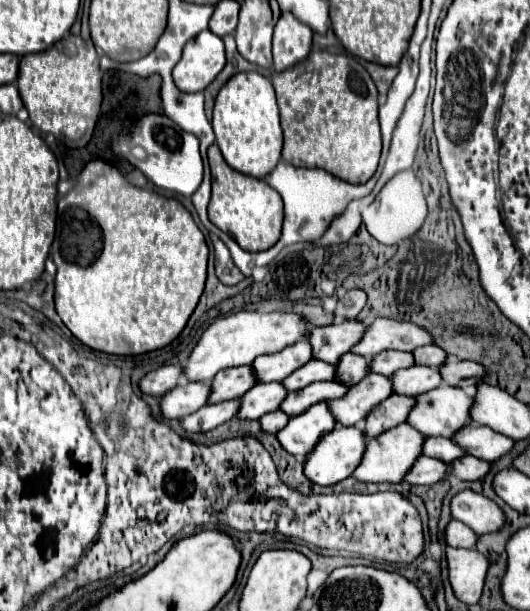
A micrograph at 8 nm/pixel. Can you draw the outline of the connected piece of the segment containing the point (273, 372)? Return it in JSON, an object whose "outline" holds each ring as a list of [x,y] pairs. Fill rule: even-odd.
{"outline":[[[302,339],[300,343],[294,343],[294,347],[286,347],[274,355],[262,355],[250,367],[256,371],[256,383],[272,383],[288,377],[292,371],[310,361],[310,357],[312,347]]]}

